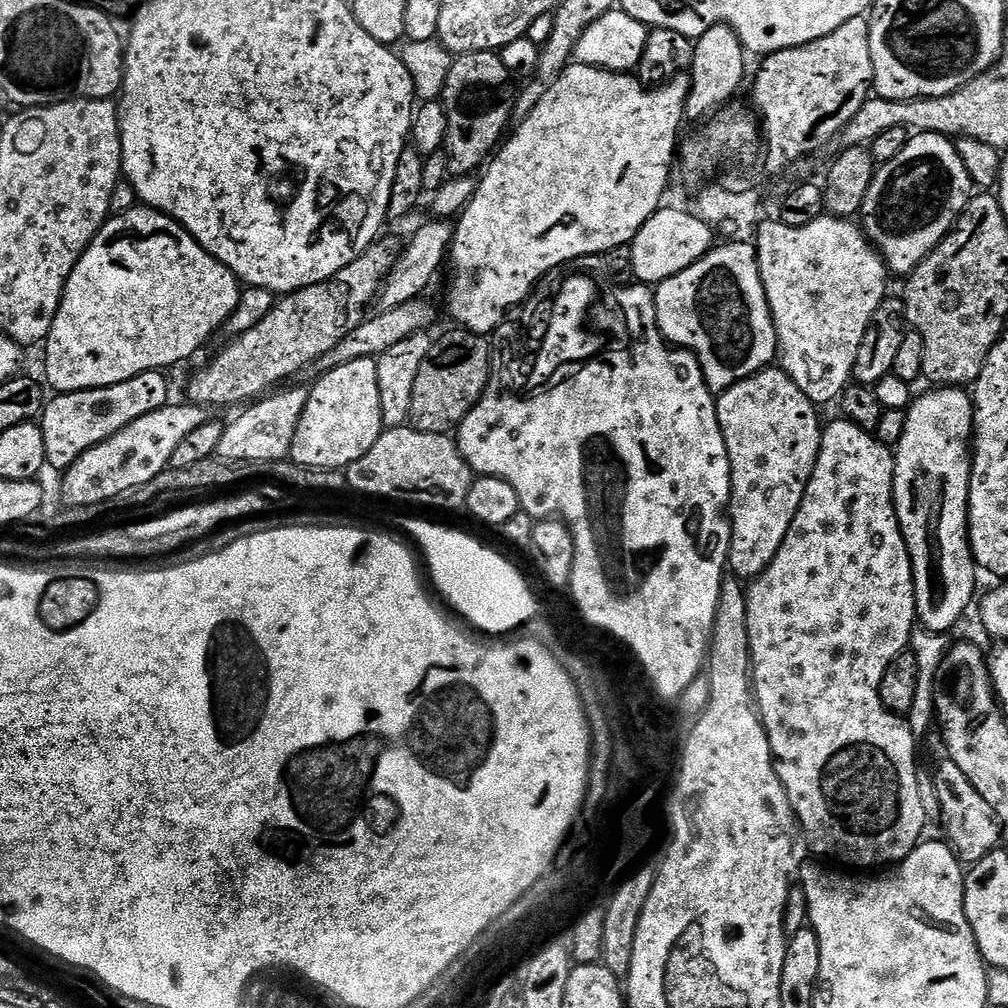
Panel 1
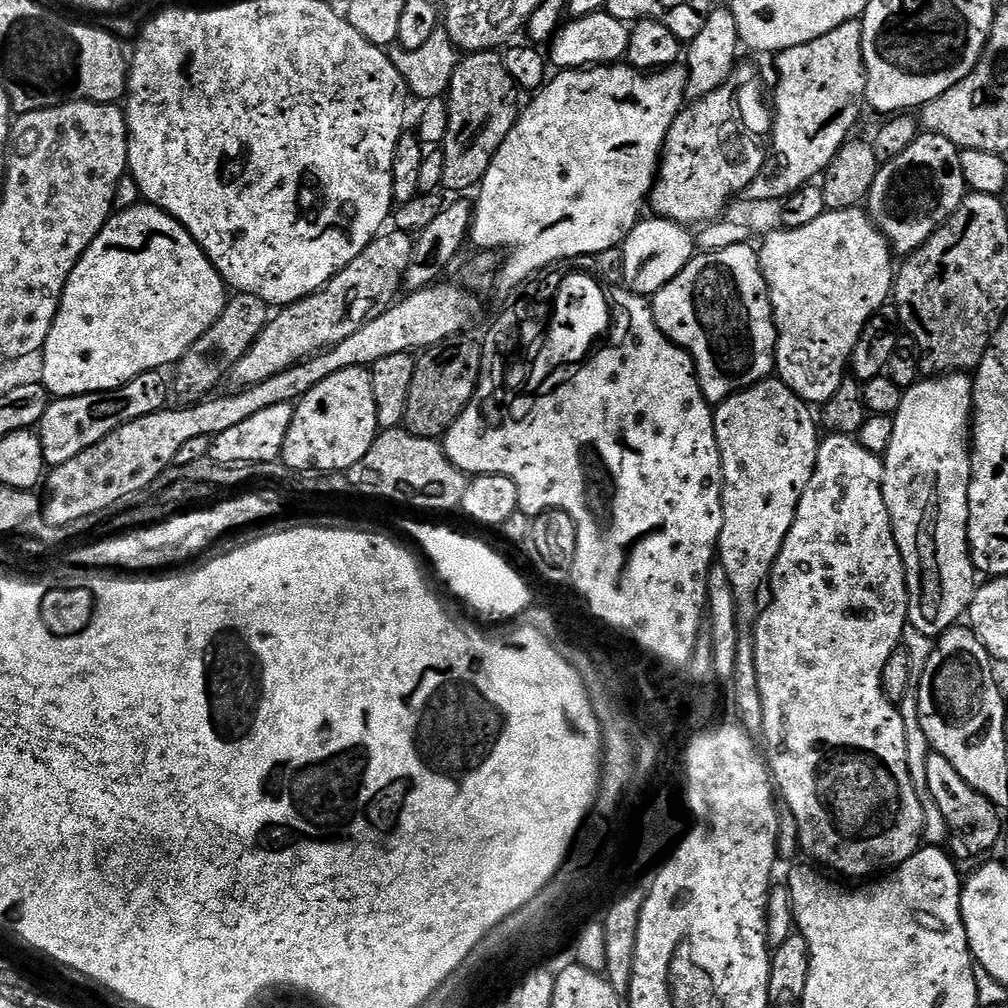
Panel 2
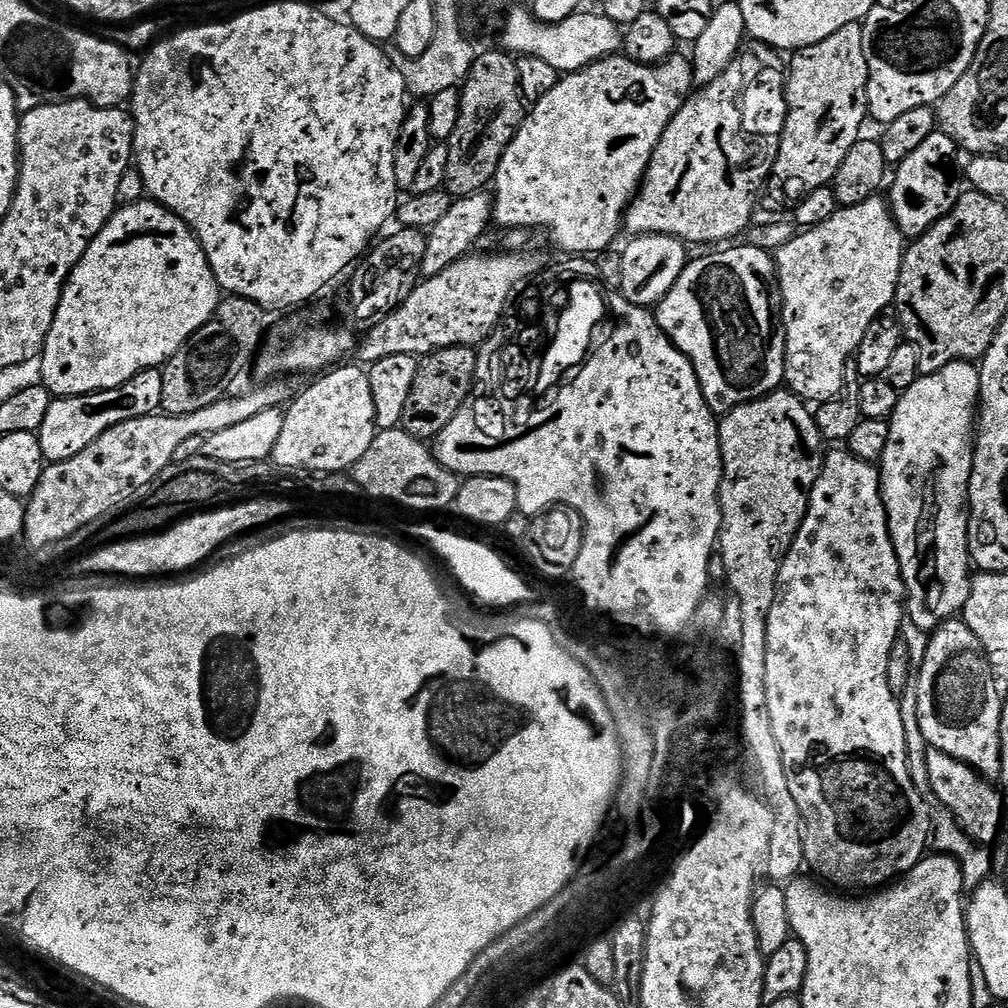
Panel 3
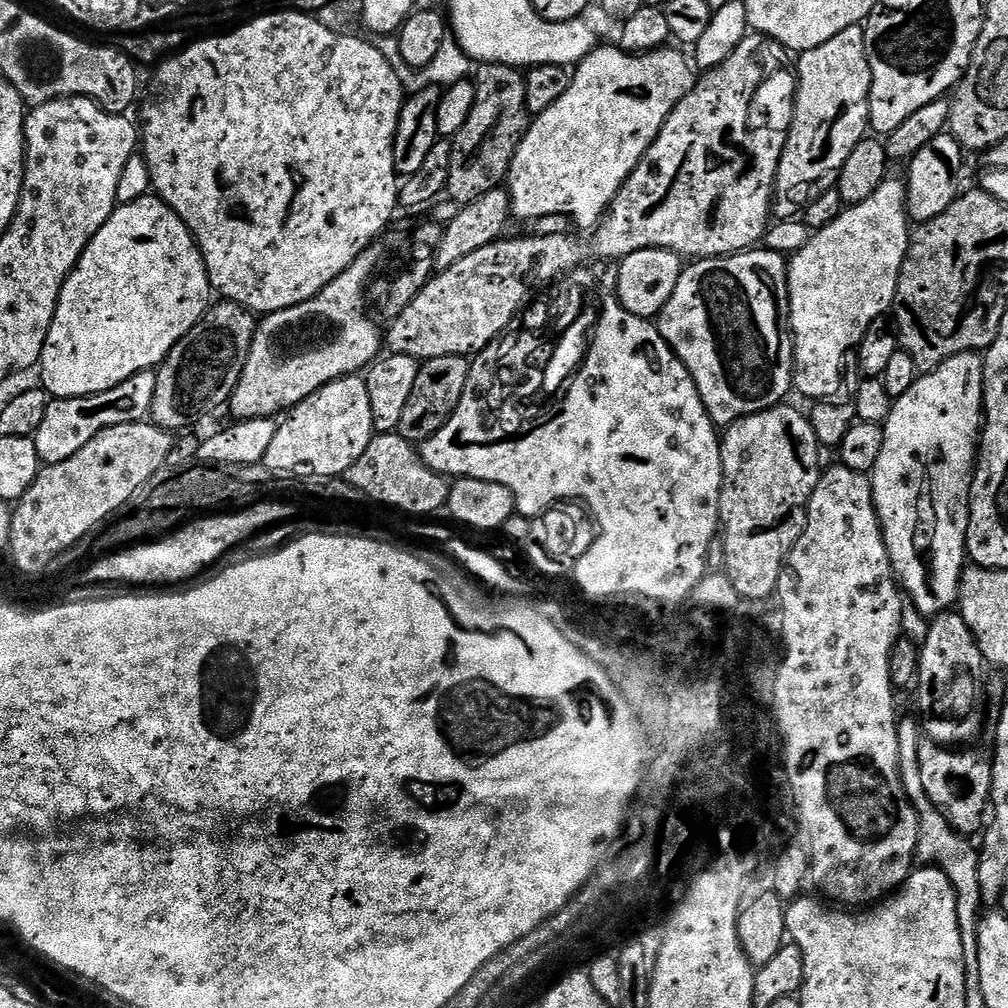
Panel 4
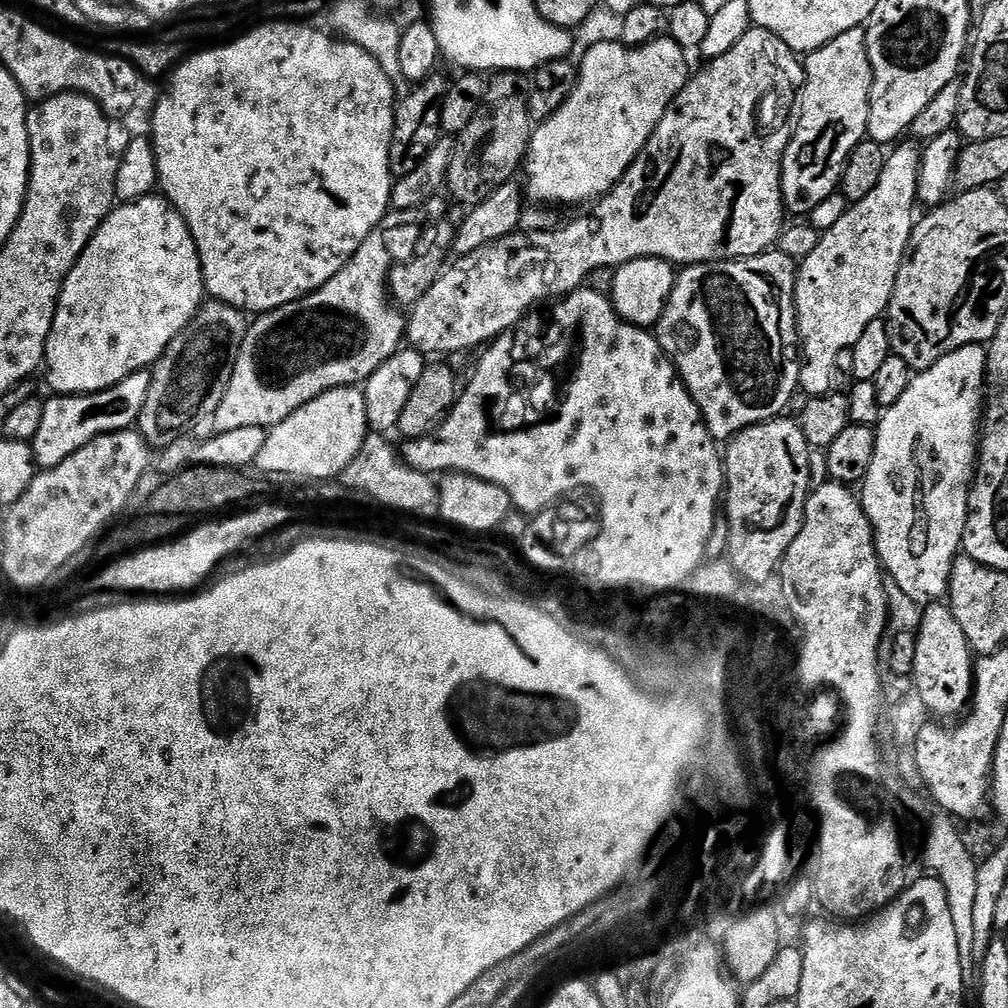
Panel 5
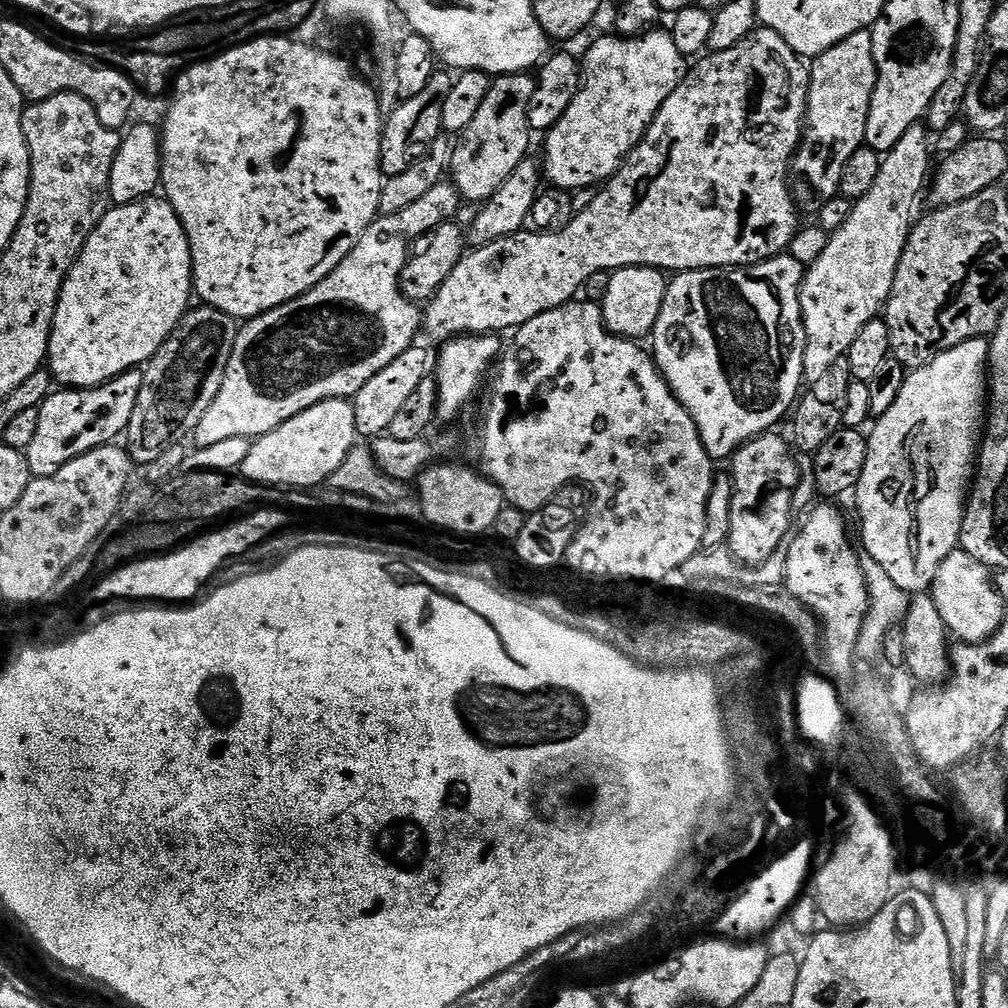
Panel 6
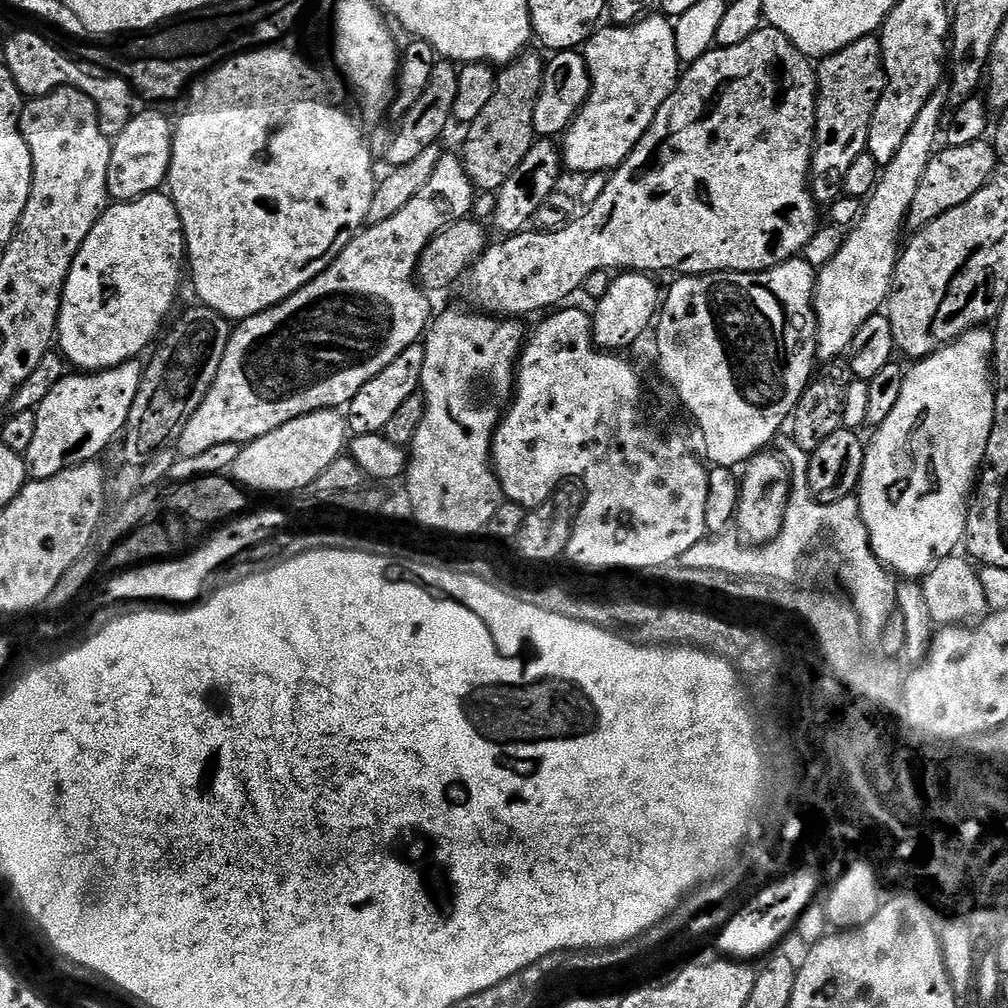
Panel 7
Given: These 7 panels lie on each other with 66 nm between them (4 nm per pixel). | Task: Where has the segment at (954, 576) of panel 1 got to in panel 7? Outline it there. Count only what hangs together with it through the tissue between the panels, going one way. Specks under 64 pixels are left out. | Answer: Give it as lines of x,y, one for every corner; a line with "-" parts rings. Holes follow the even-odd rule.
988,326
971,328
970,331
964,332
952,343
947,344
944,348
939,348
934,354
918,360
904,373
902,382
902,394
898,397
898,403
894,405
894,411
886,422
882,422
871,433
872,441
867,441
864,450
864,465
860,475
860,486
858,495
860,497
860,509
862,518
866,522
868,531
868,542
872,545
874,554
885,568
891,570
900,578
923,578
927,576
928,571
935,566
943,556
953,555
956,548
961,547
962,541
966,536
968,526
968,510
970,501
974,495
974,489
978,483
978,477
982,471
984,455
990,442
990,434
994,430
994,414
996,413
996,389
994,387
994,353
996,350
996,338
993,329

